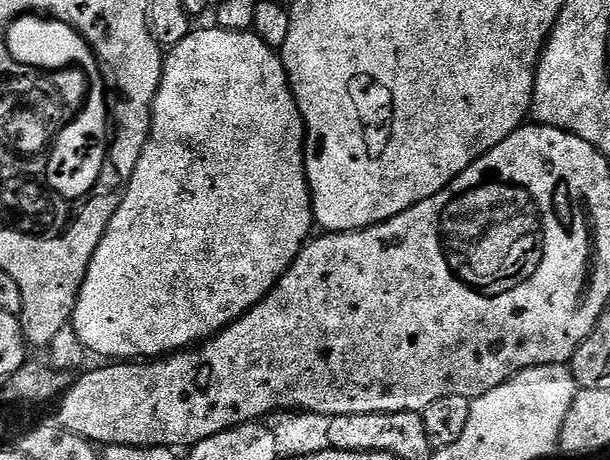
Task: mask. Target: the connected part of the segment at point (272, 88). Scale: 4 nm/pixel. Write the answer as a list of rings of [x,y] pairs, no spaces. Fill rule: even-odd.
[[[209,26],[209,28],[200,28],[189,31],[187,38],[182,42],[178,42],[171,48],[164,58],[164,73],[162,74],[162,82],[158,86],[158,94],[154,98],[154,106],[152,107],[152,129],[150,130],[150,138],[146,142],[146,150],[142,150],[142,158],[138,158],[138,166],[134,170],[134,174],[127,177],[126,184],[128,189],[124,192],[124,201],[121,199],[116,205],[116,213],[110,222],[110,226],[106,230],[106,234],[102,238],[102,242],[98,246],[98,250],[94,254],[94,258],[88,267],[86,278],[82,282],[80,292],[76,296],[76,309],[72,315],[71,327],[78,334],[78,338],[84,343],[85,348],[93,357],[108,356],[112,362],[136,362],[141,358],[164,358],[173,352],[179,352],[185,348],[191,348],[199,345],[201,342],[211,340],[213,336],[225,328],[227,324],[232,324],[244,312],[249,312],[255,304],[260,301],[264,295],[274,285],[281,276],[286,274],[286,270],[298,258],[298,254],[304,245],[308,243],[313,235],[314,217],[312,214],[312,191],[308,189],[308,175],[304,169],[304,119],[300,116],[300,111],[296,105],[296,99],[292,93],[291,86],[288,85],[288,72],[284,69],[283,59],[278,55],[277,49],[271,48],[269,44],[264,44],[262,38],[256,36],[255,31],[231,32],[225,28],[217,28]]]

